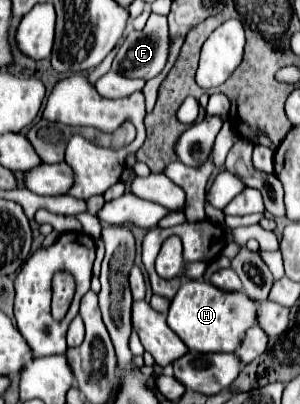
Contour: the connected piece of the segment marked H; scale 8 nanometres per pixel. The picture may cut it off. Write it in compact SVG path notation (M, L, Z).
M187 279L171 301L167 323L179 335L179 339L191 349L199 353L233 353L247 329L257 325L259 305L245 291L223 291L207 281Z

